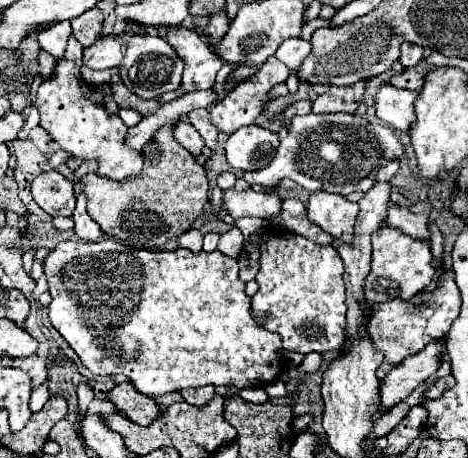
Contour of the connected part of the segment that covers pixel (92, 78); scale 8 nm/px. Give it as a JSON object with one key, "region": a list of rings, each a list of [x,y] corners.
{"region":[[[82,66],[80,72],[85,82],[90,85],[97,86],[101,83],[109,83],[113,77],[119,74],[119,67],[106,70],[92,70]]]}

